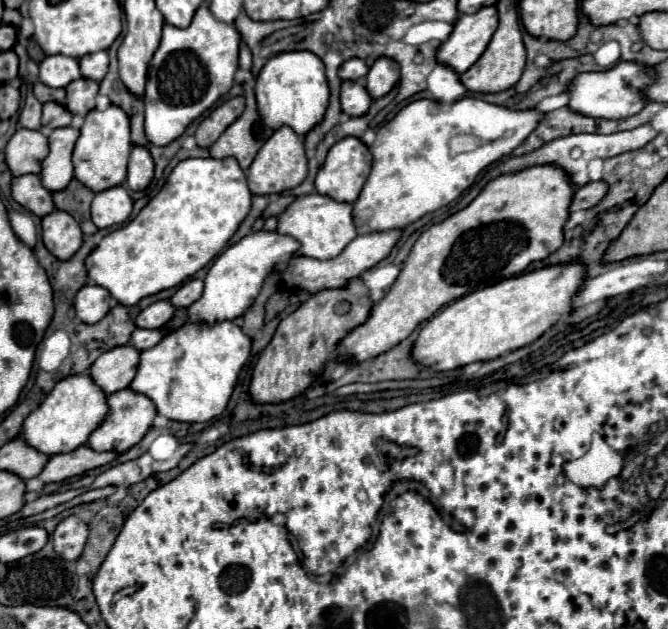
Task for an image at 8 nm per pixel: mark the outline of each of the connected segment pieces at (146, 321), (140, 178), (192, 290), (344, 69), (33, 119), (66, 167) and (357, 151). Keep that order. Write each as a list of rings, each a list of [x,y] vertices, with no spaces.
[[[158,300],[136,316],[136,326],[150,330],[162,328],[172,318],[172,314],[174,314],[174,306],[168,300]]]
[[[134,146],[128,160],[128,178],[126,186],[130,190],[144,190],[154,176],[154,160],[144,146]]]
[[[192,278],[192,280],[184,282],[184,284],[176,290],[176,294],[170,298],[170,302],[172,302],[176,308],[180,308],[180,306],[188,308],[192,302],[196,302],[196,300],[202,296],[202,292],[204,292],[204,282],[202,282],[200,278]]]
[[[362,58],[346,60],[338,70],[338,76],[342,80],[362,80],[366,74],[368,74],[368,66],[366,66],[366,62]]]
[[[28,92],[24,100],[24,108],[20,112],[20,126],[30,130],[40,130],[40,118],[42,118],[42,104],[34,98],[32,92]]]
[[[72,126],[56,128],[48,136],[50,152],[42,160],[42,170],[40,170],[40,178],[42,178],[42,184],[46,190],[60,192],[74,178],[72,150],[74,150],[78,136],[80,136],[80,130],[72,128]]]
[[[354,136],[342,138],[328,150],[328,156],[316,176],[316,192],[330,196],[336,202],[352,204],[358,198],[358,194],[370,174],[370,168],[372,168],[372,154],[366,148],[366,144]]]

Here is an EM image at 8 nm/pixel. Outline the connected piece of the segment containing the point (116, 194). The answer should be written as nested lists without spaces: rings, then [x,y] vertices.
[[[114,186],[102,192],[96,192],[92,200],[92,220],[98,228],[108,228],[122,224],[130,218],[132,198],[126,186]]]

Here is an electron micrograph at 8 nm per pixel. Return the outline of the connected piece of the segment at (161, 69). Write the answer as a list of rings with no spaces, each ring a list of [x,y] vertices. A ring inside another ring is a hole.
[[[200,6],[196,10],[192,24],[188,28],[176,28],[172,24],[164,26],[162,42],[148,66],[148,80],[146,80],[146,92],[144,92],[146,138],[154,146],[166,146],[172,140],[176,140],[192,120],[202,116],[232,88],[234,72],[238,68],[238,44],[240,44],[238,30],[232,24],[224,24],[216,20],[206,6]]]

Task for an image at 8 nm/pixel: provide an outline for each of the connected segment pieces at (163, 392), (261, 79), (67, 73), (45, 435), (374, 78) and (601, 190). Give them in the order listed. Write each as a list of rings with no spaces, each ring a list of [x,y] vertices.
[[[228,320],[214,322],[214,324],[188,322],[168,332],[156,346],[140,352],[138,370],[128,388],[148,396],[154,402],[160,416],[166,416],[178,422],[208,422],[214,416],[222,414],[224,408],[228,406],[238,374],[250,356],[250,346],[252,346],[252,340],[234,322],[228,322]]]
[[[282,52],[272,56],[256,78],[256,100],[264,124],[272,130],[290,126],[296,134],[308,134],[316,124],[322,122],[328,108],[328,82],[322,60],[312,52]]]
[[[54,54],[54,56],[46,56],[40,64],[40,82],[44,82],[50,88],[64,88],[70,82],[78,80],[80,76],[82,74],[76,58]]]
[[[88,374],[68,376],[54,386],[54,390],[34,412],[28,414],[28,418],[22,424],[22,440],[48,456],[72,452],[78,446],[86,444],[90,432],[98,428],[98,424],[102,424],[106,414],[106,394],[92,382],[92,378]]]
[[[378,58],[370,68],[370,96],[386,96],[400,78],[400,68],[392,58]]]
[[[598,180],[598,182],[592,182],[592,184],[584,184],[584,186],[576,188],[570,212],[586,210],[586,208],[596,206],[604,198],[606,192],[608,192],[608,184],[604,180]]]

